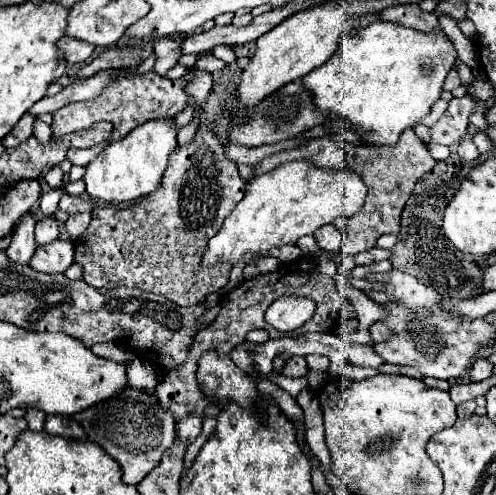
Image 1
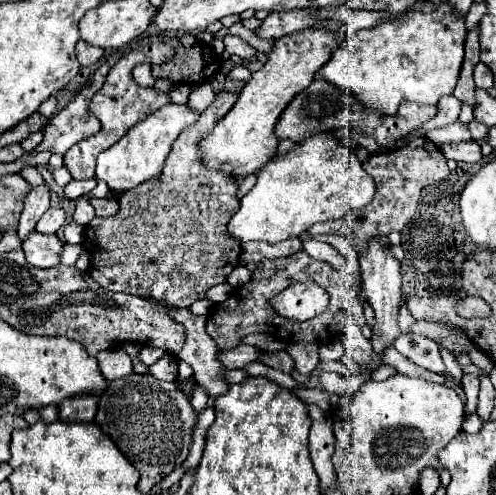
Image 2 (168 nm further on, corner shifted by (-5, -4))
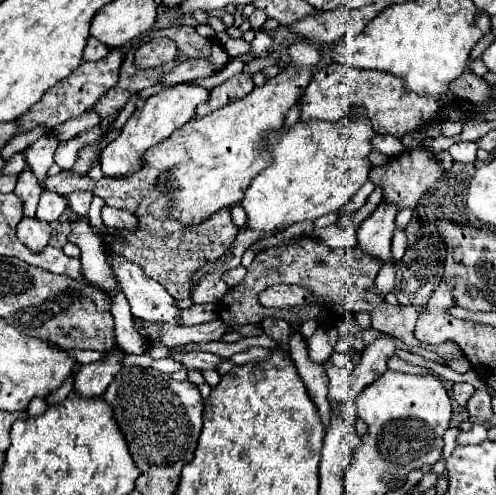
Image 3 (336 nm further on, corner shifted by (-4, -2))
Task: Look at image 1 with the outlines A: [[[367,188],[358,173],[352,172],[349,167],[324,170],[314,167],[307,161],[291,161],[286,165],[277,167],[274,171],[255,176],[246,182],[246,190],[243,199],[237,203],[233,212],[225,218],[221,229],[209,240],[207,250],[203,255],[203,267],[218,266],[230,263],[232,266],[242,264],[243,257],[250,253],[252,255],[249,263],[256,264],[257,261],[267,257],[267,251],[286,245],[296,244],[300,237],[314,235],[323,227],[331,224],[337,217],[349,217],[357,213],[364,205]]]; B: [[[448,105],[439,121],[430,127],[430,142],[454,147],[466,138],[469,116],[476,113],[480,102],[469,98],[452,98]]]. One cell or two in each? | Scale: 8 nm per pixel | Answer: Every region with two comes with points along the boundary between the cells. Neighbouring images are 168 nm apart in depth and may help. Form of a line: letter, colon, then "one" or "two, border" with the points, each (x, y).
A: one
B: one

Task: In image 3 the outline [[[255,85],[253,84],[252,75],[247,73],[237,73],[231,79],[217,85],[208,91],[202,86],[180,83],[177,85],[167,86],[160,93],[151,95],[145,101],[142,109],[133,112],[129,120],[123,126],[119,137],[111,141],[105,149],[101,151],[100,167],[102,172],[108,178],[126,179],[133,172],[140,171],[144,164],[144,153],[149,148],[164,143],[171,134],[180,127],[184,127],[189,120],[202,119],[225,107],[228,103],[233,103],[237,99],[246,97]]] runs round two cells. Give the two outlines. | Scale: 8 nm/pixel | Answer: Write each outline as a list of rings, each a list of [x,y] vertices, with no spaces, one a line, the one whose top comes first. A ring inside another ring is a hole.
[[[237,73],[231,79],[227,79],[224,83],[217,85],[210,90],[209,98],[205,103],[201,103],[197,106],[192,120],[202,119],[220,109],[225,107],[228,103],[233,103],[237,99],[246,97],[255,85],[253,84],[252,75],[247,73]]]
[[[180,83],[167,86],[160,93],[151,95],[145,101],[142,109],[133,112],[129,120],[123,126],[119,137],[111,141],[105,149],[101,151],[100,167],[108,178],[126,179],[133,172],[140,171],[144,164],[144,153],[149,148],[164,143],[171,134],[185,123],[192,120],[194,113],[201,103],[205,103],[209,98],[210,91],[202,86]]]

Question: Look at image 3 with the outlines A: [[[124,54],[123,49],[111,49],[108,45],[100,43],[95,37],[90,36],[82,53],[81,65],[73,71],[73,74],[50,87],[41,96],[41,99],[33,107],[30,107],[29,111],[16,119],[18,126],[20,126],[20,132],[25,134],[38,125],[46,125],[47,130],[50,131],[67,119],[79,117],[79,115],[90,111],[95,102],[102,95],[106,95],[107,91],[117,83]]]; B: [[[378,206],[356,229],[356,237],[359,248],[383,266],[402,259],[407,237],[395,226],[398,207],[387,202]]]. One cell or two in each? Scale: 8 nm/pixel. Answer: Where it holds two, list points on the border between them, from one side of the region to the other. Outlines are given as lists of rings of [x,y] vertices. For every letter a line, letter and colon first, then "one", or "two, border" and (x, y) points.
A: two, border (111, 49), (104, 57), (98, 60), (82, 62)
B: two, border (396, 228), (391, 238), (391, 253), (395, 262)

